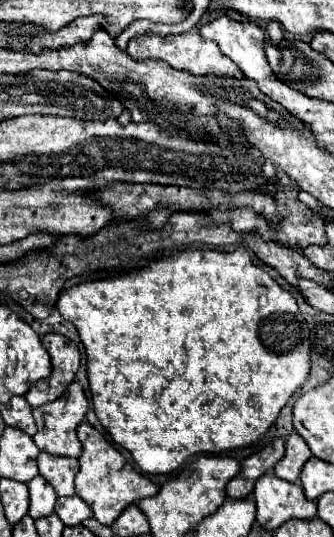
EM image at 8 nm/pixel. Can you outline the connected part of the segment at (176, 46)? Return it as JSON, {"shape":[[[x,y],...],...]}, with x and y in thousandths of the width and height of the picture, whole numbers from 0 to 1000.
{"shape":[[[575,54],[563,61],[545,65],[503,65],[503,69],[479,69],[479,65],[413,65],[401,73],[383,76],[383,102],[401,110],[485,110],[497,114],[509,125],[521,128],[551,128],[569,132],[575,140],[671,140],[671,143],[707,143],[707,147],[731,147],[731,136],[713,128],[713,121],[701,114],[689,114],[677,102],[659,99],[653,84],[641,76],[605,73],[593,54]]]}

